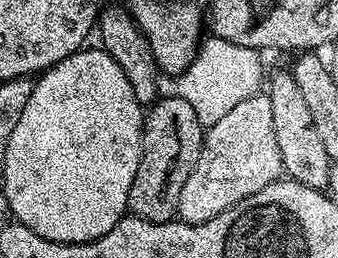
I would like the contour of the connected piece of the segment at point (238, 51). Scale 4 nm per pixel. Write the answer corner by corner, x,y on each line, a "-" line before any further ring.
208,38
201,43
200,51
192,59
192,65
178,76
161,79
160,96
177,96
182,102
190,102
194,114
198,114
200,123
207,126
218,122
218,118
230,114
238,102
257,95
265,83
265,73
256,72
257,49
246,46
234,46
226,42

